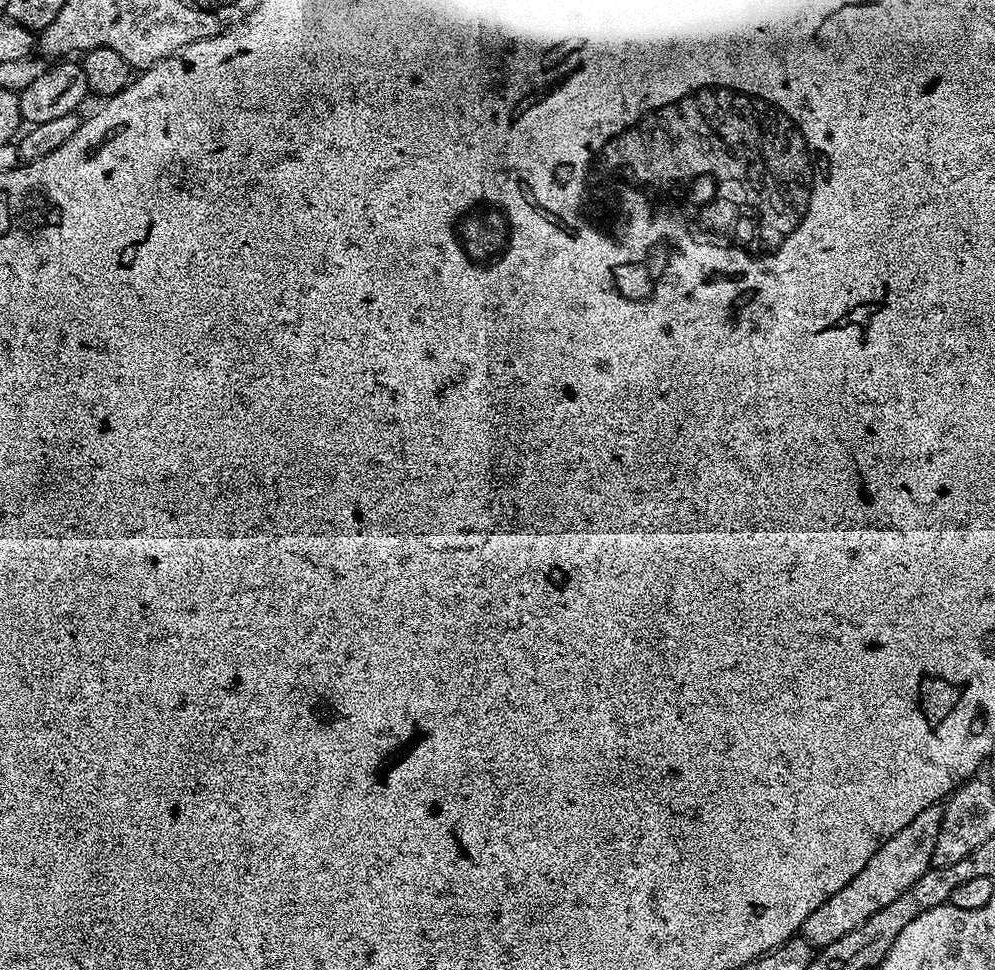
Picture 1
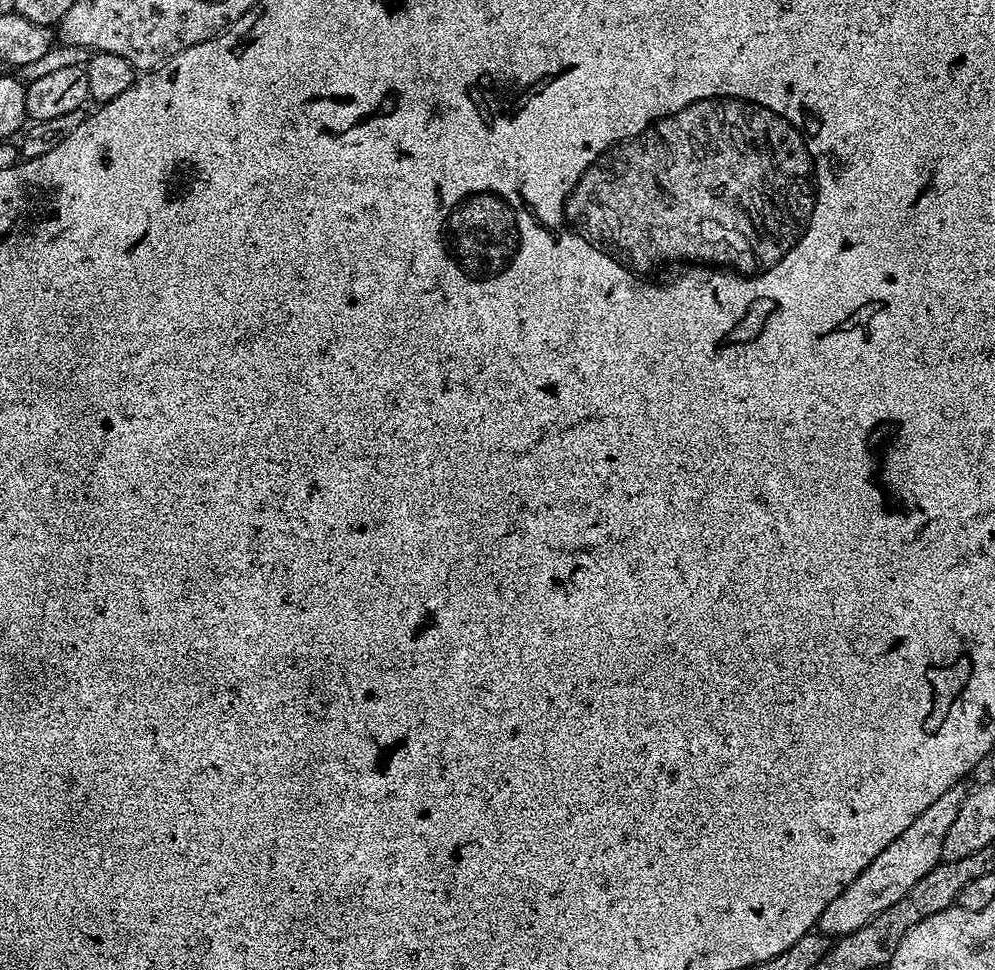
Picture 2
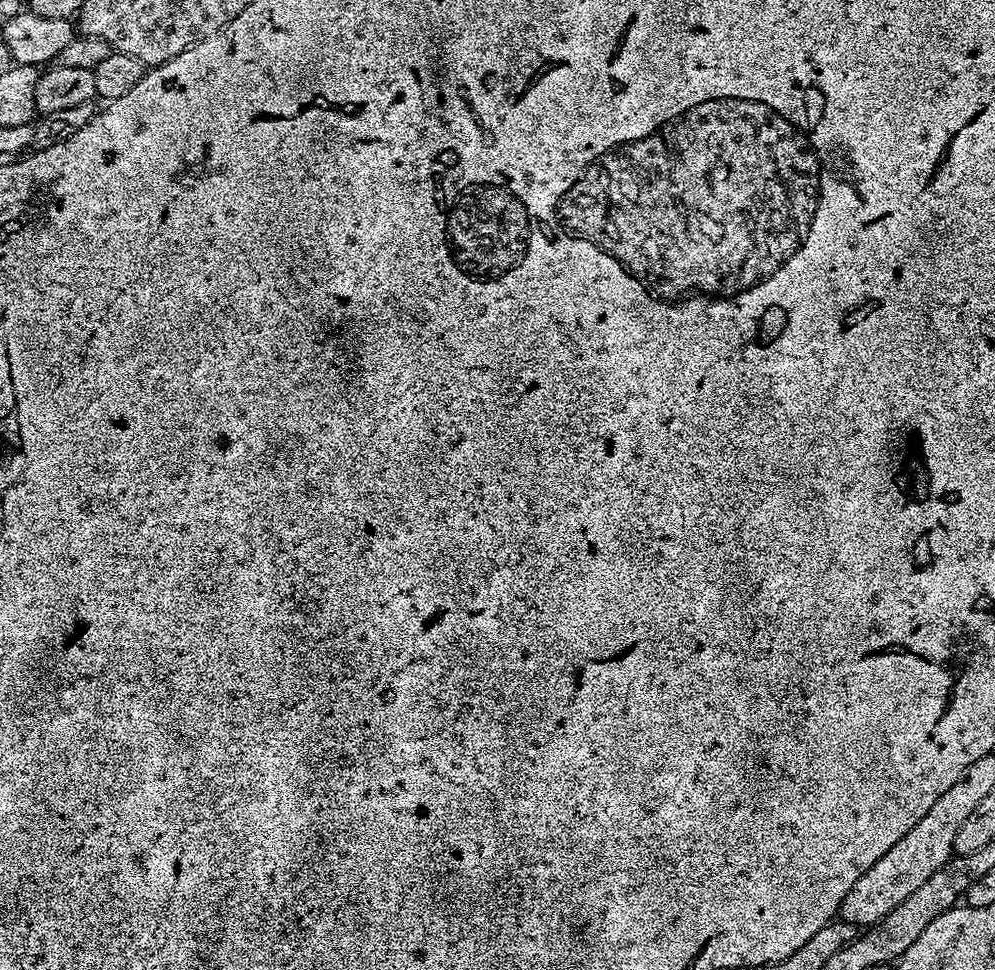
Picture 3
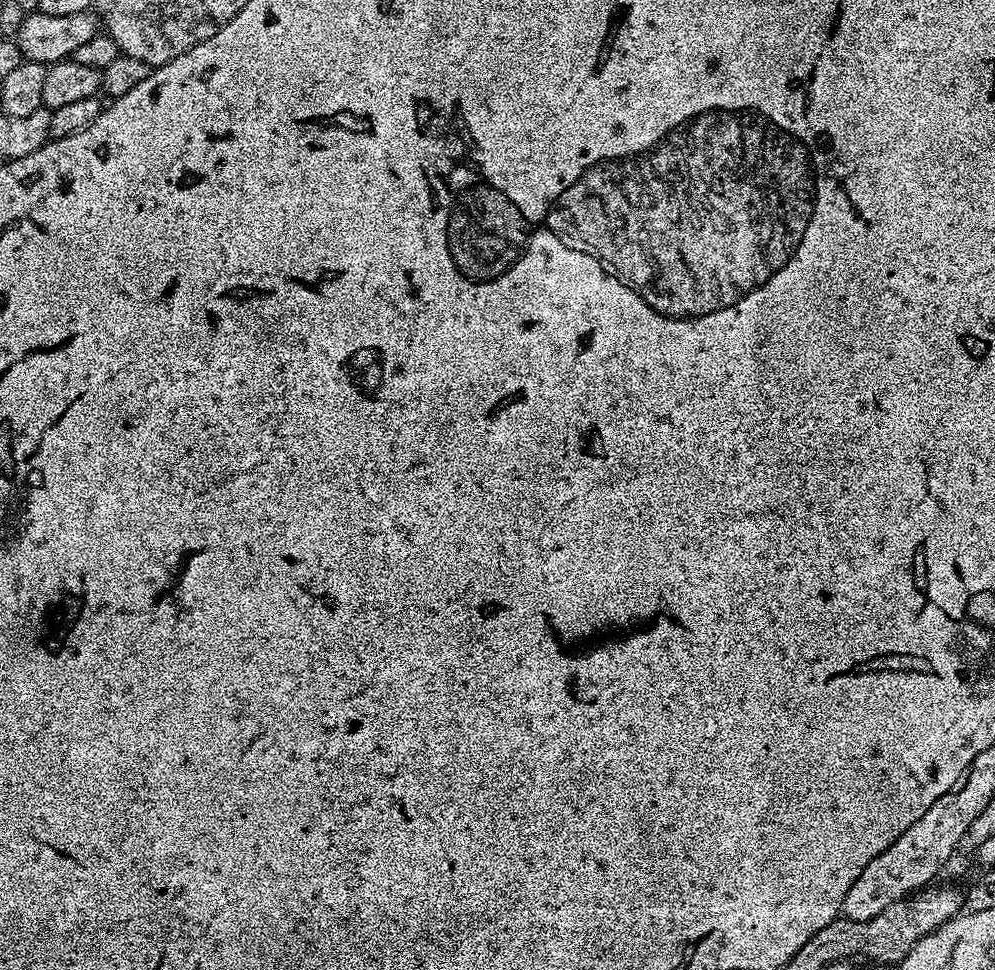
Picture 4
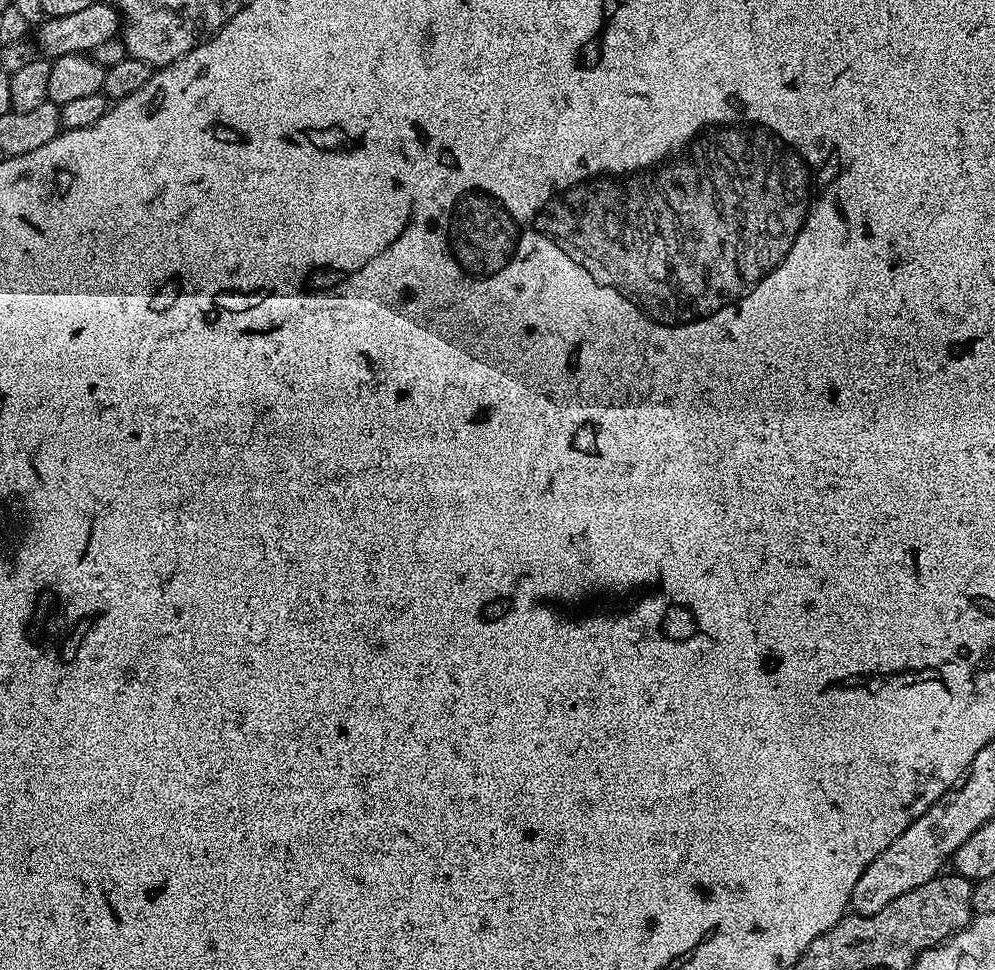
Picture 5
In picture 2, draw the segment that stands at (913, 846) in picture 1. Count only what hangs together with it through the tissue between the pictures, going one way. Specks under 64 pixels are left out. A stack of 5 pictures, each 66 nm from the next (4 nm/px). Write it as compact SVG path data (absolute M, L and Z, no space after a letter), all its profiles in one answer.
M963 783L955 784L927 810L922 810L912 825L906 826L906 830L902 830L902 834L898 834L898 838L894 838L894 842L890 842L890 846L886 846L886 850L882 850L882 854L878 854L878 858L874 858L874 862L862 870L862 874L858 874L858 878L854 878L854 882L850 882L850 886L846 886L846 890L838 894L838 898L834 898L826 910L822 910L818 928L823 935L839 938L866 926L870 918L894 906L894 902L898 902L898 898L902 898L902 894L906 894L906 890L910 890L910 886L914 886L922 874L930 874L932 867L941 863L942 842L962 806L966 795L964 787Z

